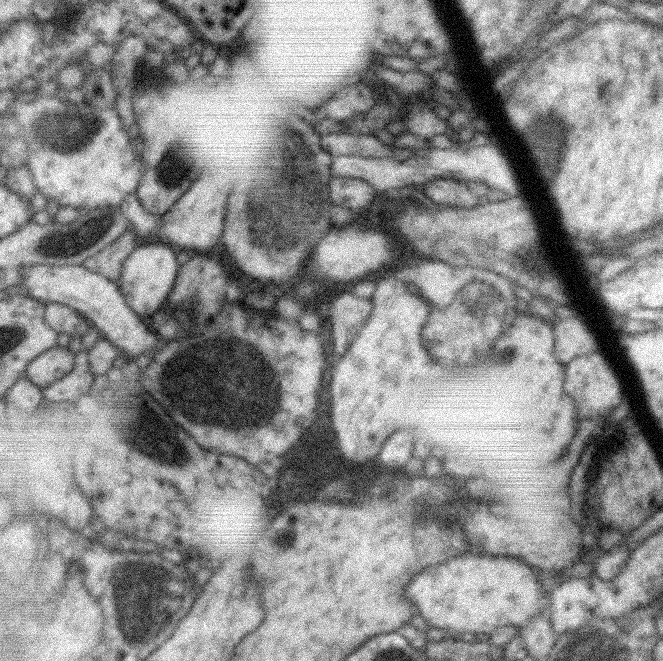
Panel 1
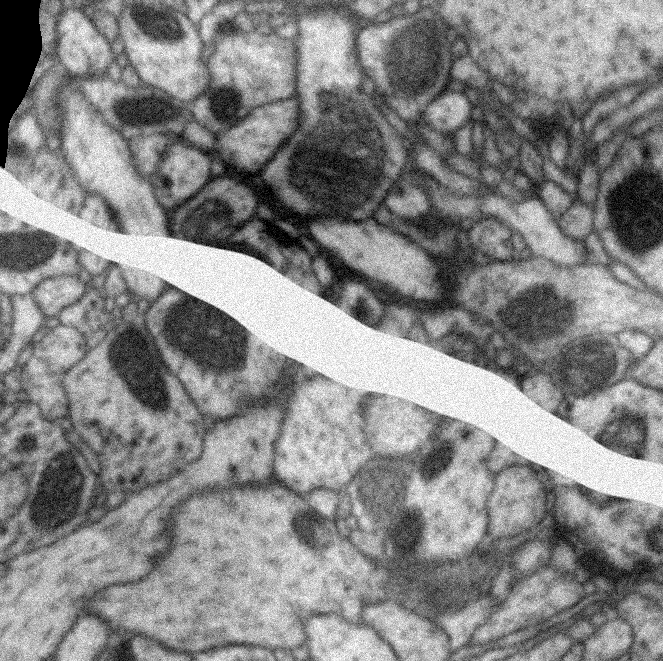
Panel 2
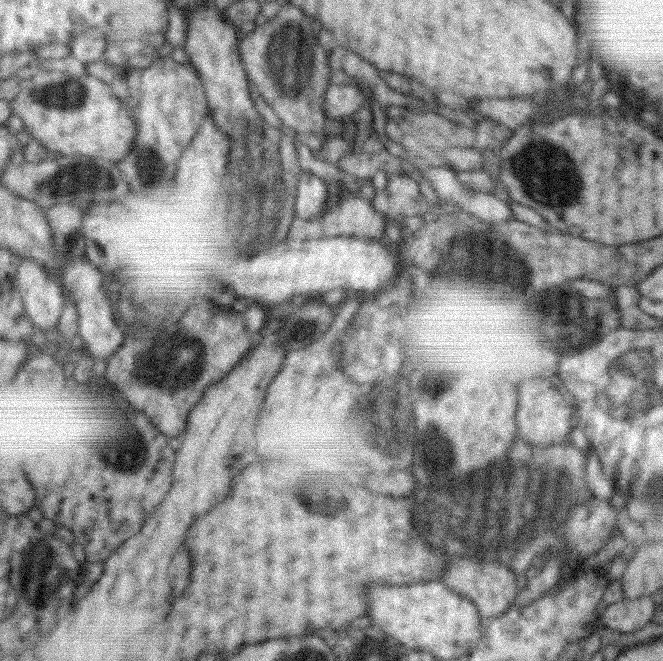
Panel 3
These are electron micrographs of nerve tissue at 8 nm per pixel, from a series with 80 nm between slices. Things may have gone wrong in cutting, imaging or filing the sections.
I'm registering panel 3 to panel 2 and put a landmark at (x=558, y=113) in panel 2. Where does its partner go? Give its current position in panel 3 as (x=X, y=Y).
(x=448, y=92)

